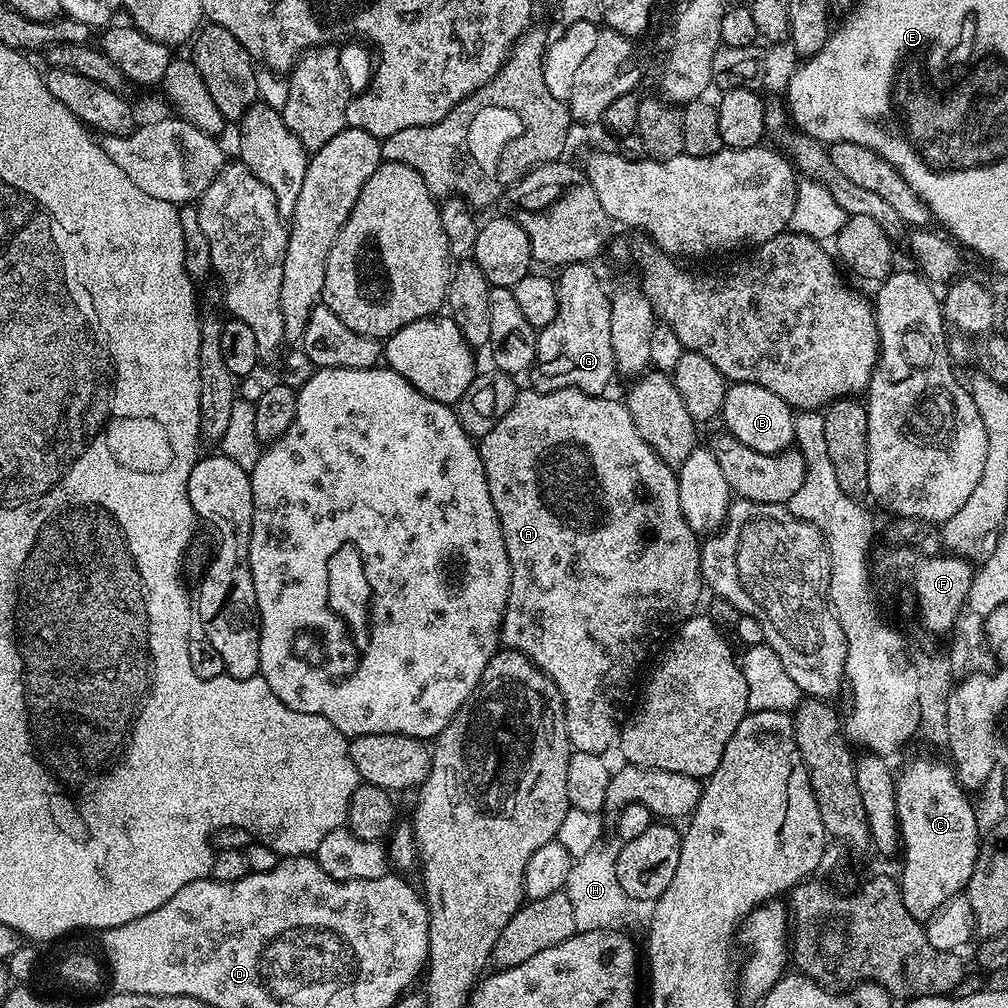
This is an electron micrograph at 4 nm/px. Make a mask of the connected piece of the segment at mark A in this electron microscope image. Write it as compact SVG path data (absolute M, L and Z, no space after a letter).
M563 388L562 390L554 390L553 392L538 392L535 390L521 391L516 397L514 406L510 406L510 410L506 414L506 418L502 418L498 422L498 426L494 426L494 430L490 430L490 434L486 434L479 441L478 447L480 457L482 458L482 466L484 473L488 479L490 486L490 498L494 502L494 510L500 519L502 526L502 538L506 542L506 554L510 562L510 590L508 591L508 601L506 602L506 610L504 611L504 620L500 624L500 639L505 649L513 652L521 652L526 658L530 658L533 664L545 672L552 679L552 683L556 685L558 691L564 699L564 717L566 718L566 726L570 734L570 742L573 749L577 752L599 752L607 753L607 748L617 743L620 739L620 729L622 721L625 719L624 703L628 700L628 695L632 692L632 683L636 680L636 671L643 666L648 660L648 655L652 652L652 647L663 638L667 637L677 626L684 623L689 616L697 611L696 603L700 600L700 588L702 589L702 577L700 574L700 546L701 541L698 539L697 533L686 522L686 518L682 514L682 506L678 502L678 482L676 481L677 473L666 462L662 462L662 458L656 456L651 446L646 442L646 438L642 438L642 434L638 432L638 426L634 424L634 418L630 418L630 410L627 403L616 400L607 400L607 395L601 394L592 396L588 392L583 392L577 388Z

